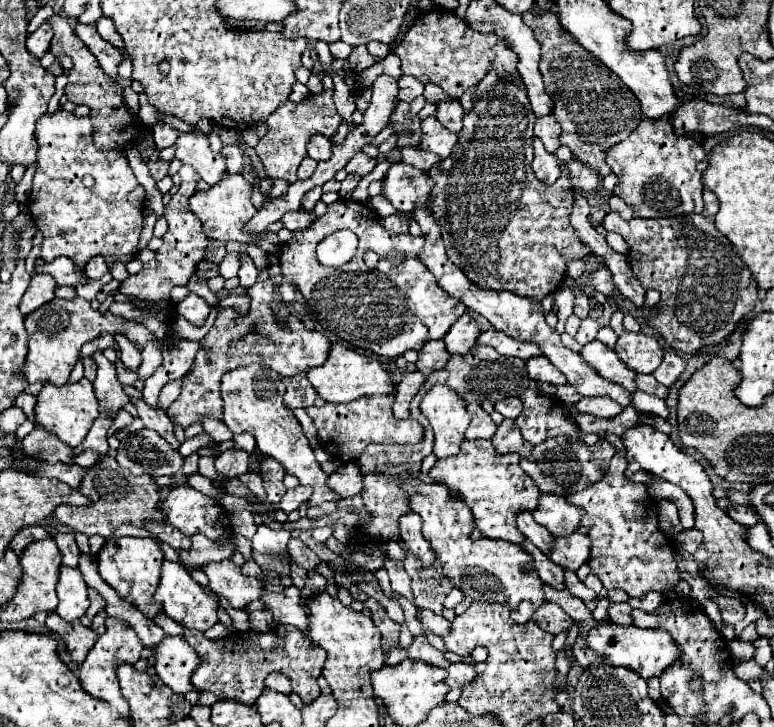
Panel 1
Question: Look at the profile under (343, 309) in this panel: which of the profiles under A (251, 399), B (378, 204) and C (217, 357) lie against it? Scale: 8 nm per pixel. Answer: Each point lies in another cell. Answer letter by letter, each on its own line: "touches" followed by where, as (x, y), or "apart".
A: apart
B: touches (373, 211)
C: touches (322, 333)

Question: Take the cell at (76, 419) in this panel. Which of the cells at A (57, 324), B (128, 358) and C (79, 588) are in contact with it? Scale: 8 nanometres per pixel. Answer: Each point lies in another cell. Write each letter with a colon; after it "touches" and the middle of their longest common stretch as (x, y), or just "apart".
A: touches (55, 384)
B: apart
C: apart

